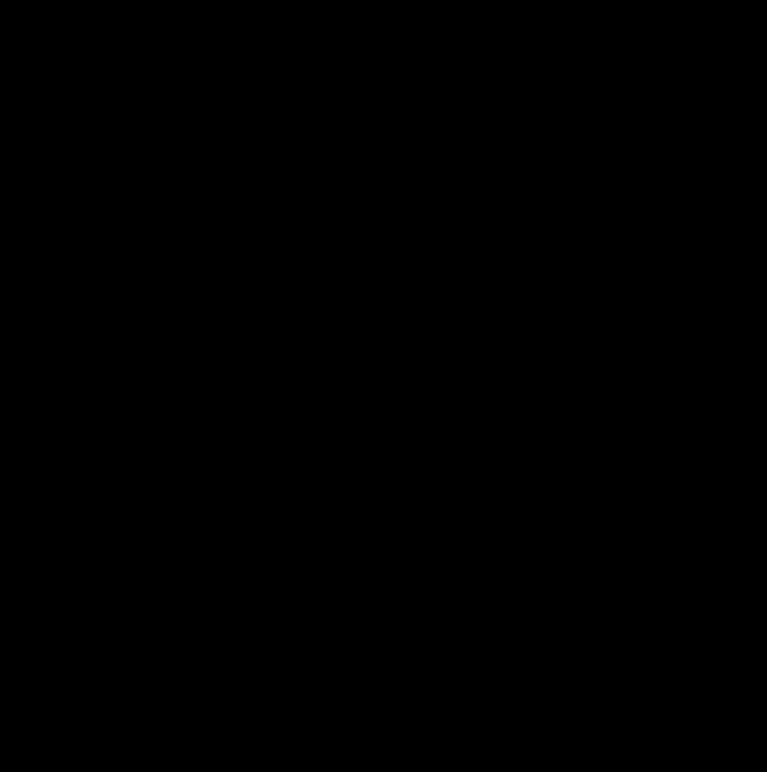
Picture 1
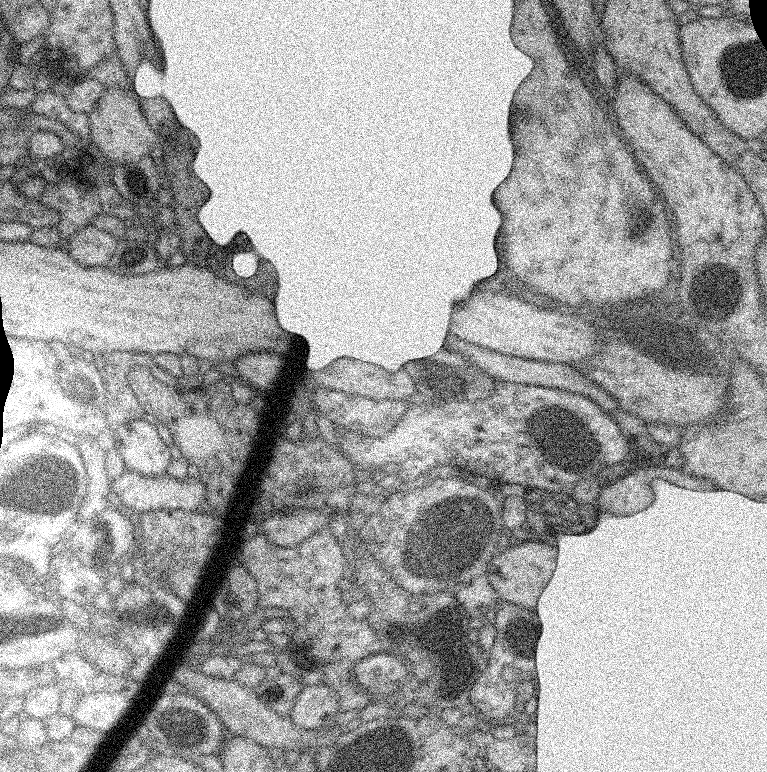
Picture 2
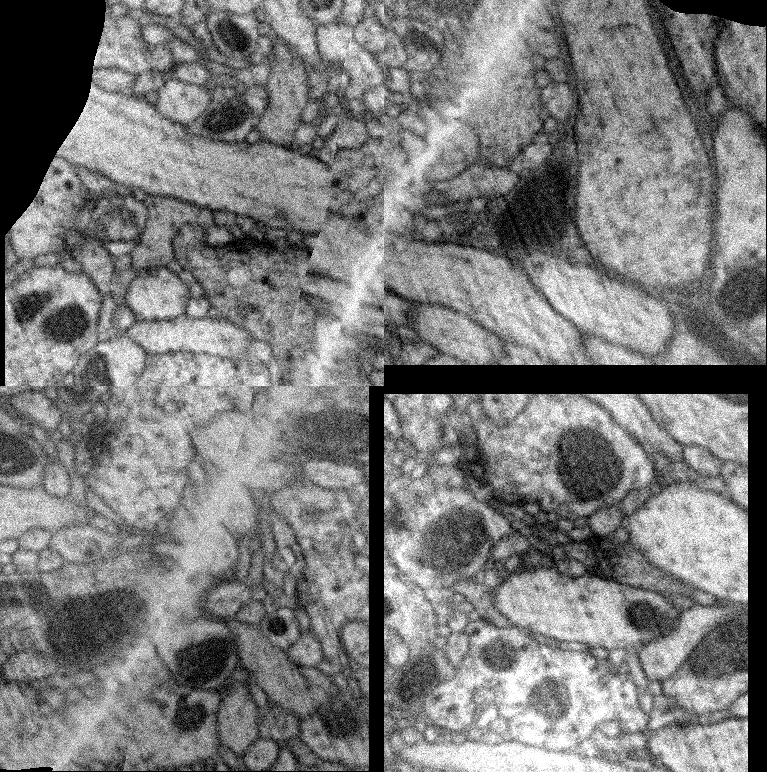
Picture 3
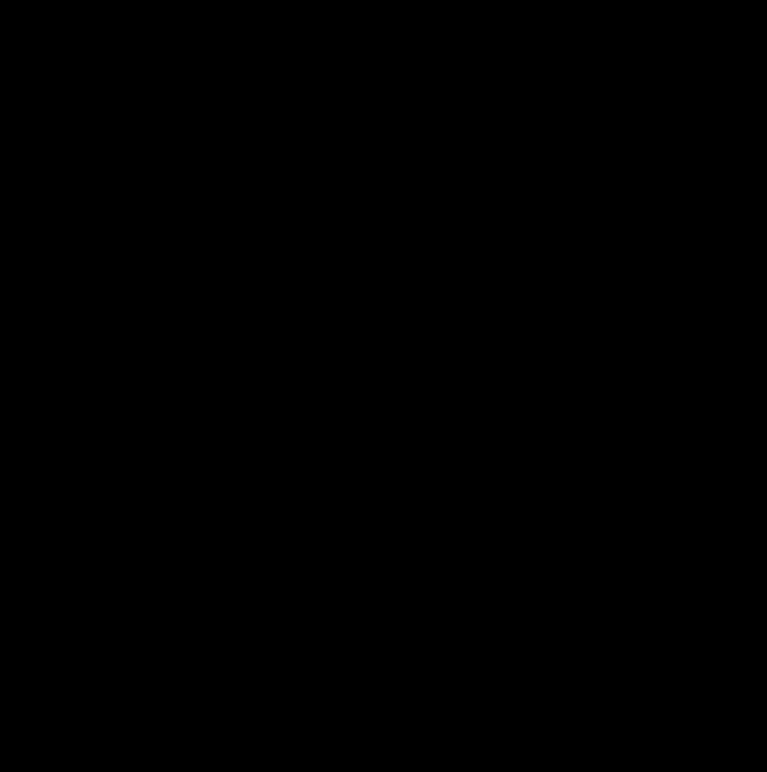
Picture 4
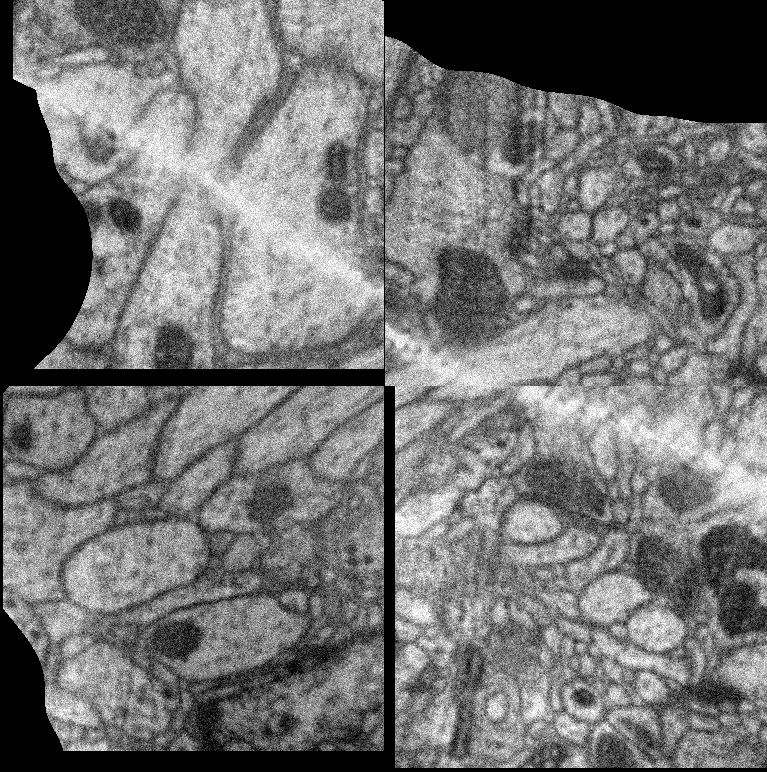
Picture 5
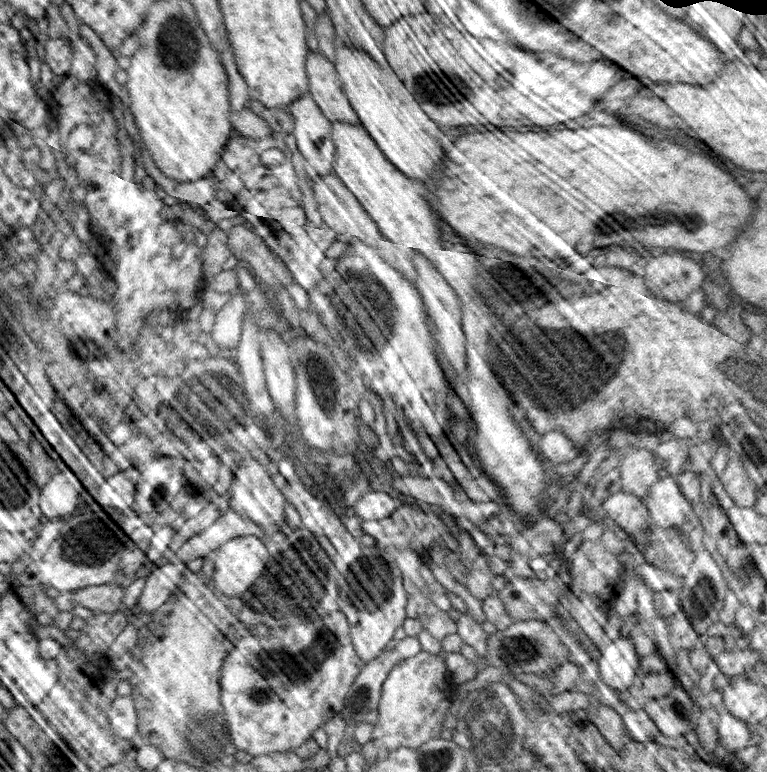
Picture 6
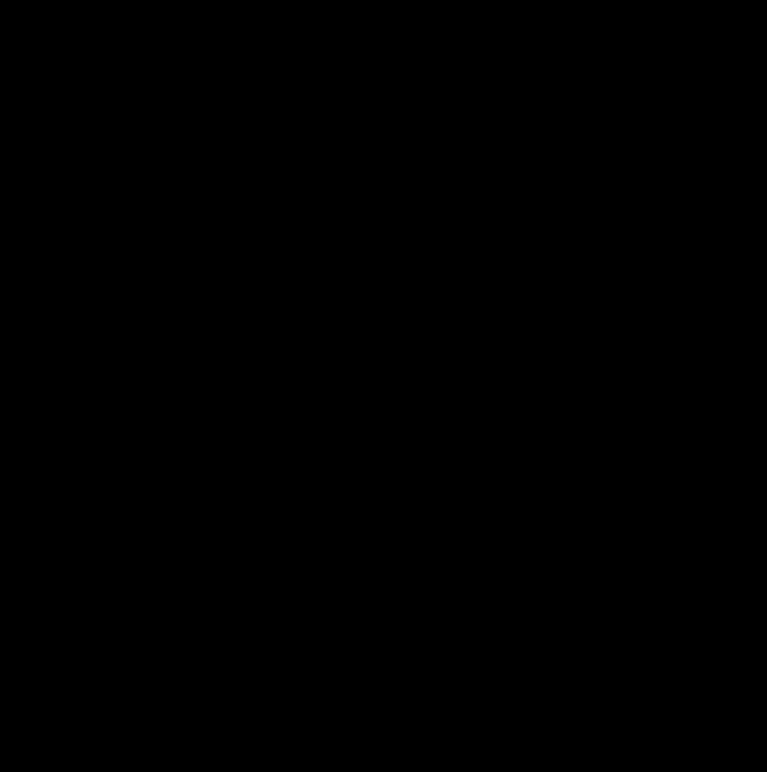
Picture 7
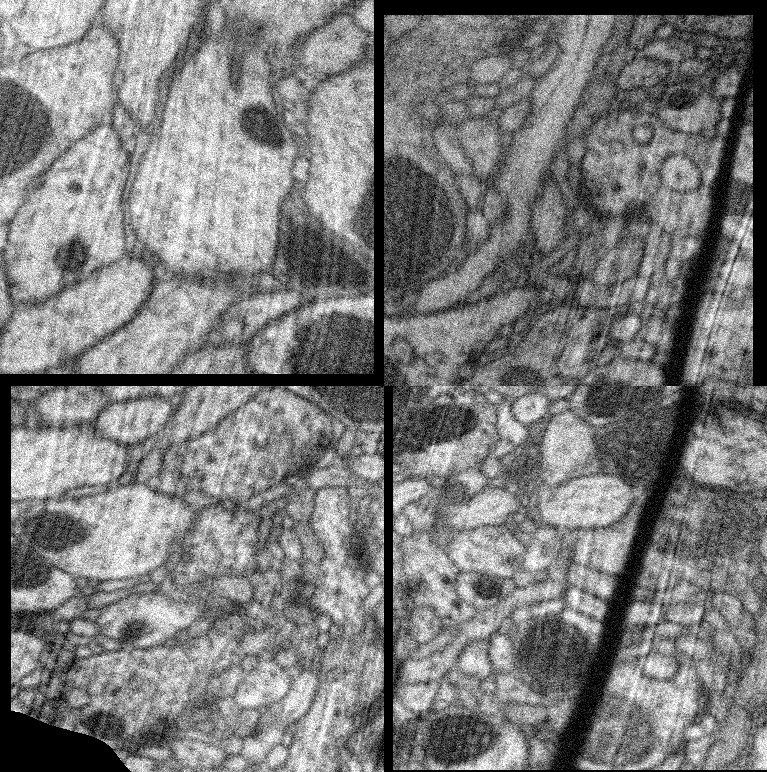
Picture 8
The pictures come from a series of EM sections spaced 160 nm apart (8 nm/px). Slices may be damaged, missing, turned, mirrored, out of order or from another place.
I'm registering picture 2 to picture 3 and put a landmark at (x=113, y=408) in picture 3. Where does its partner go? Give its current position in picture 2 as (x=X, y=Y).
(x=129, y=569)

